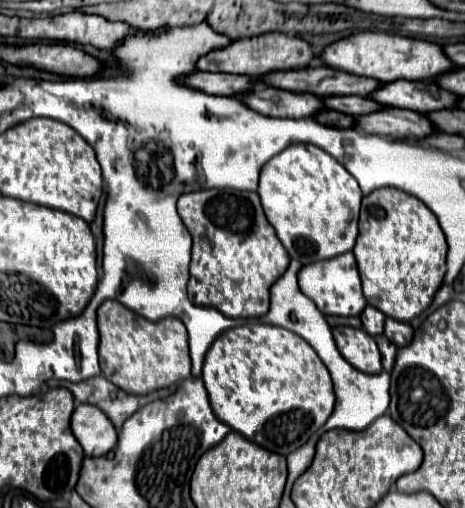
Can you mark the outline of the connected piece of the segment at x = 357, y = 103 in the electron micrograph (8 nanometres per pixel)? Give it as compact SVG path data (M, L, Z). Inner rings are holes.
M328 96L322 100L324 108L328 110L338 110L350 116L362 116L362 114L370 114L374 110L380 110L382 106L376 104L370 98L362 98L362 96Z

